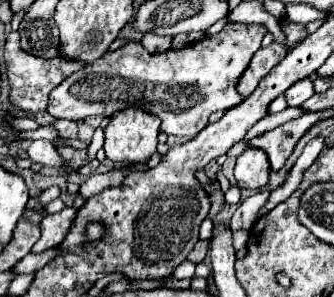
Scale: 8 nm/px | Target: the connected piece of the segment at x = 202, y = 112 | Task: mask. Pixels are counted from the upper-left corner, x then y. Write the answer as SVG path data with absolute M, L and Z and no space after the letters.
M227 23L213 37L163 53L149 53L141 43L127 43L117 51L107 51L59 83L49 95L47 113L55 119L79 121L91 115L109 117L117 111L137 107L155 113L161 119L161 131L195 137L207 125L211 113L227 111L243 101L237 93L237 83L261 47L265 33L265 25Z

